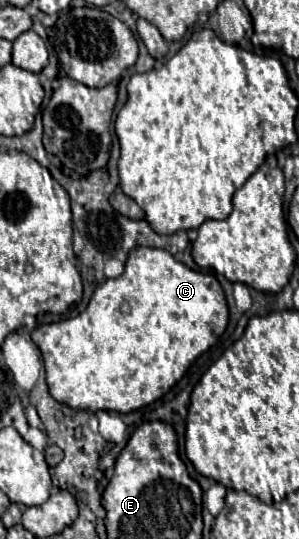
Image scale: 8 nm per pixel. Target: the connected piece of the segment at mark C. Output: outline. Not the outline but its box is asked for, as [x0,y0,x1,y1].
[31,247,227,413]

